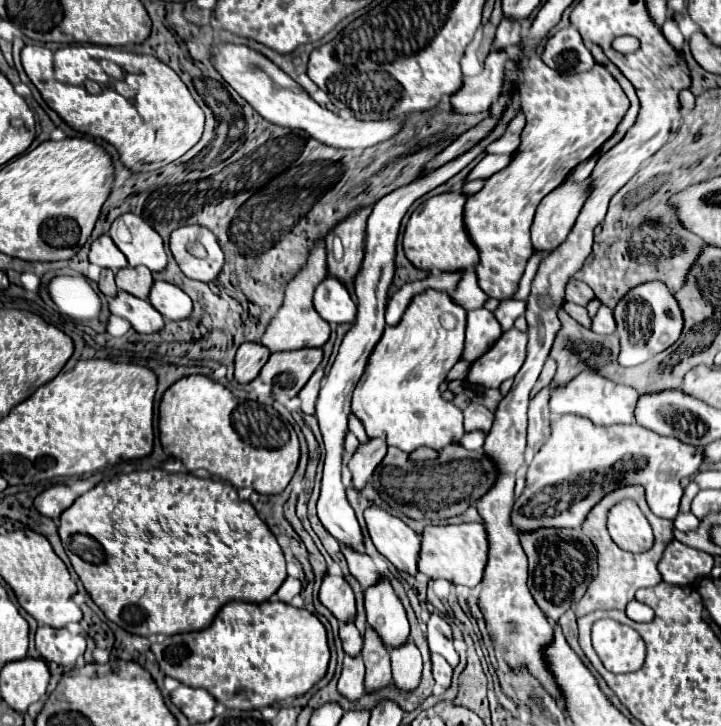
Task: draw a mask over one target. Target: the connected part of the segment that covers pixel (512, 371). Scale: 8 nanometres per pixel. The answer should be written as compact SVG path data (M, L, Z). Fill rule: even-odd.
M518 329L502 333L490 351L472 363L466 381L472 385L498 389L502 381L514 377L520 371L526 357L526 343L528 335Z

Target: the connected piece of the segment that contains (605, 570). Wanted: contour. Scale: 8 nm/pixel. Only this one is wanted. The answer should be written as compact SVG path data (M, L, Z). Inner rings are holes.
M622 485L618 489L614 489L612 493L604 495L588 513L584 525L582 525L582 531L590 535L590 541L594 543L596 551L598 551L598 575L592 579L592 583L588 585L584 597L578 601L576 605L576 617L582 617L586 613L592 613L596 609L626 609L626 605L634 599L634 593L640 589L640 587L654 587L662 581L660 573L658 573L658 561L662 559L662 553L666 549L666 545L674 539L672 537L672 521L666 521L666 519L658 519L646 505L644 501L644 489L640 485ZM624 497L630 497L638 503L638 507L642 509L642 513L646 515L646 519L650 521L652 529L654 529L654 547L646 553L628 553L628 551L622 551L608 535L606 531L606 511L614 505L624 499Z

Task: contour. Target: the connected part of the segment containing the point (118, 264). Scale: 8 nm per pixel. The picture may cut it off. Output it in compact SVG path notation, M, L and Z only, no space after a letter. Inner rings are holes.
M102 235L92 243L88 259L90 259L90 263L112 269L112 271L124 269L128 265L126 257L122 255L122 251L118 251L118 247L114 245L114 241L108 235Z

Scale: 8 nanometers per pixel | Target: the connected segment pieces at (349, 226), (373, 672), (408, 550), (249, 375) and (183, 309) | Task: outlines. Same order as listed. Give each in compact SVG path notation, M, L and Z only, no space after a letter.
M370 207L344 219L330 235L326 235L326 271L330 277L344 283L354 299L354 279L364 257L364 227Z
M368 627L364 635L364 649L362 649L362 659L366 665L366 693L376 693L392 683L392 673L390 673L390 655L386 647L382 647L382 641L374 631Z
M380 507L364 511L368 533L376 549L398 569L408 575L418 573L420 537L398 517L390 515Z
M242 343L238 347L236 359L234 359L234 365L236 365L234 377L236 377L236 381L238 383L250 383L252 379L256 379L260 369L268 361L268 357L270 357L270 351L264 345L260 345L260 343Z
M154 281L148 301L166 321L182 321L192 313L192 299L174 283Z

